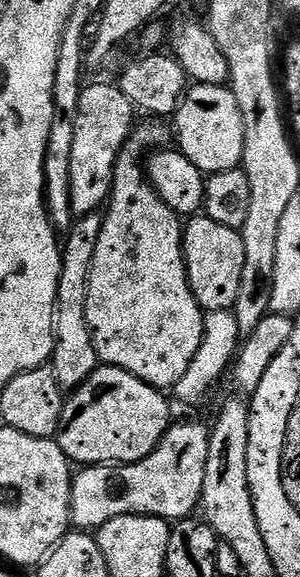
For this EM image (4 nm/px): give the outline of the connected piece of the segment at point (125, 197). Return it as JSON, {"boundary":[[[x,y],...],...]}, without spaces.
{"boundary":[[[162,122],[139,123],[122,148],[114,167],[110,199],[104,208],[100,238],[90,267],[86,317],[96,346],[96,354],[103,365],[123,368],[136,378],[159,390],[170,390],[184,374],[188,362],[196,358],[204,338],[205,315],[192,294],[186,273],[186,259],[182,253],[183,221],[156,194],[146,178],[143,157],[167,143],[168,128]]]}

